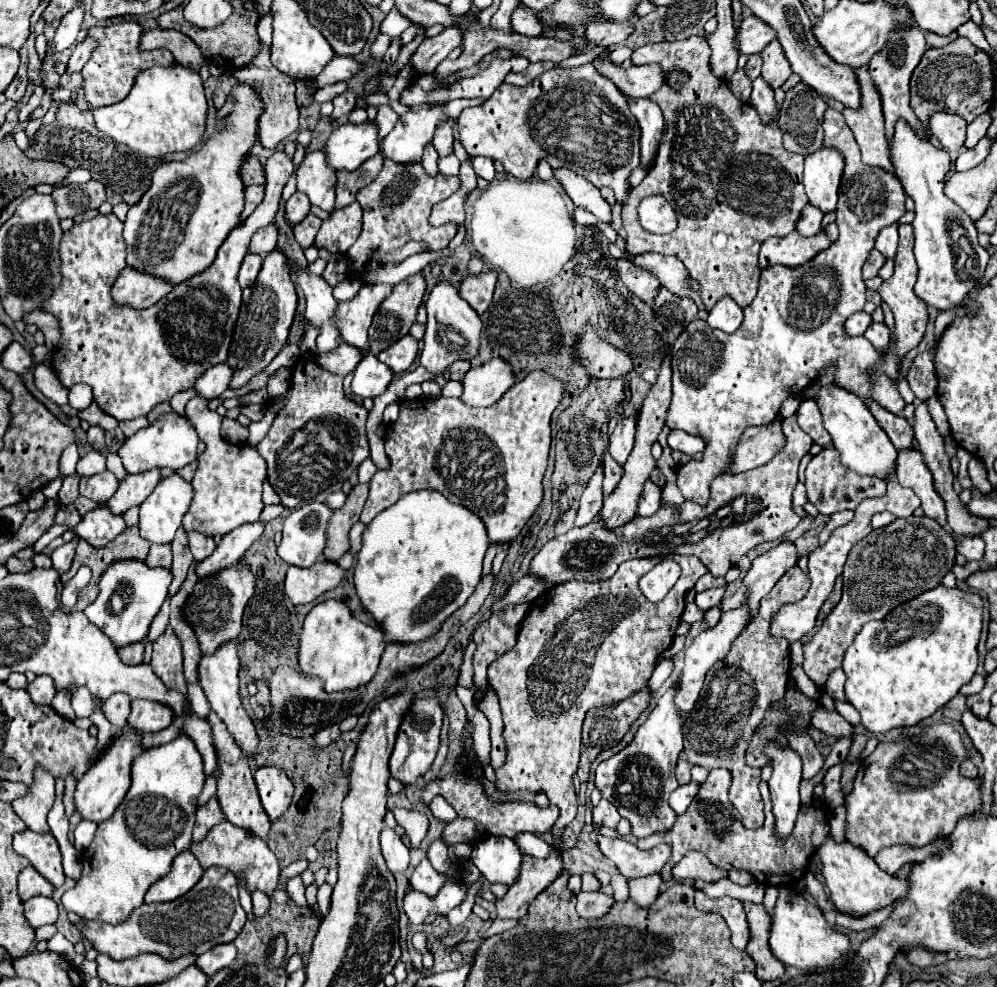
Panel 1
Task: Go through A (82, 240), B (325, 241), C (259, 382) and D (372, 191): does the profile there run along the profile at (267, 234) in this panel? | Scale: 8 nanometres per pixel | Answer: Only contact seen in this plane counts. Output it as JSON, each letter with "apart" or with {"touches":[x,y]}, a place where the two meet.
{"A":{"touches":[253,235]},"B":"apart","C":"apart","D":"apart"}

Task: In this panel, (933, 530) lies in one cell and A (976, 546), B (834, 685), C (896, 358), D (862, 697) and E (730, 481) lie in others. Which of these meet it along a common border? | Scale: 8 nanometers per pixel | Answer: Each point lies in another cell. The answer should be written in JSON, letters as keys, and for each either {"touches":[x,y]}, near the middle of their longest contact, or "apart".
{"A":{"touches":[955,545]},"B":{"touches":[828,674]},"C":"apart","D":{"touches":[883,618]},"E":"apart"}

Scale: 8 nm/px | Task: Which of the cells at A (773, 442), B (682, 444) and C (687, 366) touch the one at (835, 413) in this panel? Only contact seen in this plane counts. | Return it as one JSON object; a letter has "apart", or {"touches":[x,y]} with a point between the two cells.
{"A":"apart","B":"apart","C":{"touches":[849,390]}}

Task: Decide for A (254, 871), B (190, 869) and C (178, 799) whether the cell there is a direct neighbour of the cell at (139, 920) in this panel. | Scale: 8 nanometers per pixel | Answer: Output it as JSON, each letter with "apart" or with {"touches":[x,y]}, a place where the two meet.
{"A":{"touches":[225,868]},"B":{"touches":[180,896]},"C":{"touches":[118,922]}}

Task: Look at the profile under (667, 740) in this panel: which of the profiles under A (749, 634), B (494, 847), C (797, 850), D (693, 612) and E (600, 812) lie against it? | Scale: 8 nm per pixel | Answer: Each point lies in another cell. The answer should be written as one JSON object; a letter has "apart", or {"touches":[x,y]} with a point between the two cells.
{"A":{"touches":[682,732]},"B":"apart","C":{"touches":[660,832]},"D":"apart","E":{"touches":[614,805]}}

